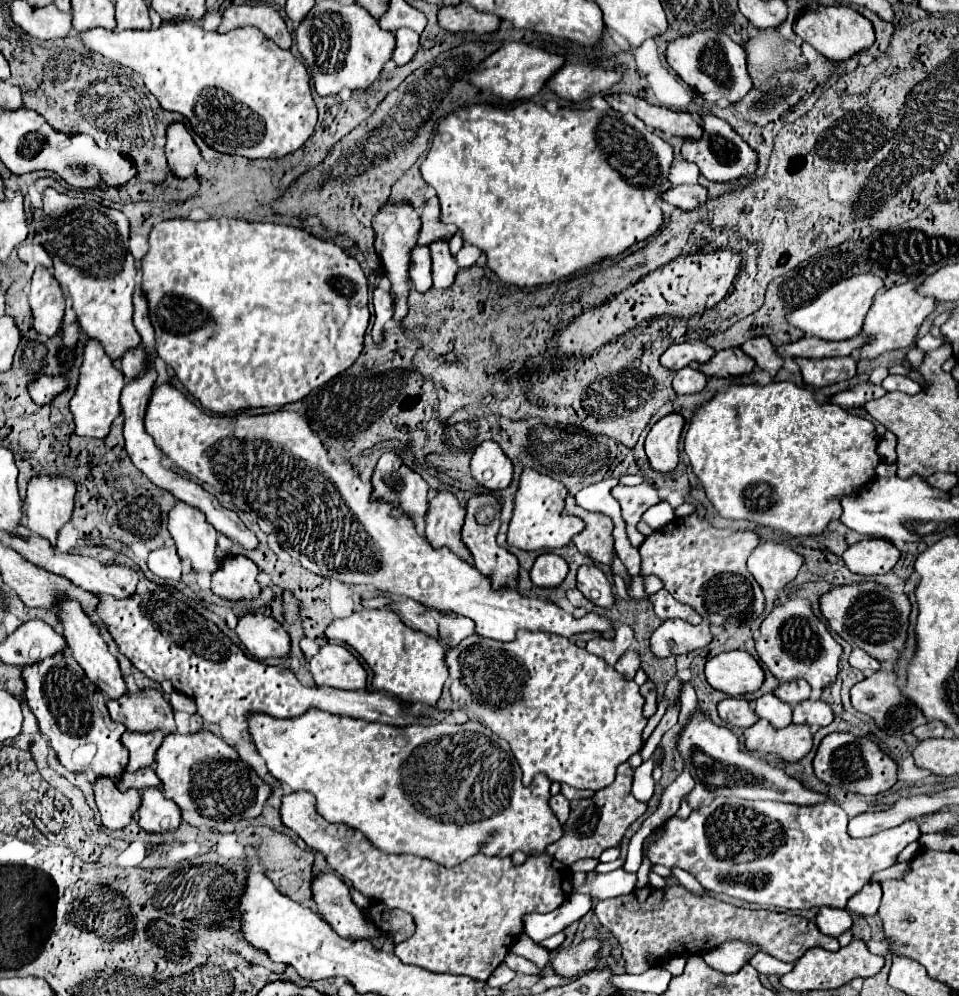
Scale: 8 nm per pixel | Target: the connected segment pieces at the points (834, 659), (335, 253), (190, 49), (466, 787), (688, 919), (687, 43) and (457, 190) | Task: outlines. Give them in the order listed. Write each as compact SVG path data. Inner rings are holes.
M793 596L785 604L775 606L773 612L763 620L761 636L757 640L757 654L779 682L805 678L809 686L819 692L835 682L843 648L831 636L827 626L813 614L811 602Z
M209 218L203 222L193 220L163 220L151 230L149 252L141 262L143 290L149 300L149 318L155 328L157 354L169 364L181 384L215 414L237 414L253 408L283 408L285 404L299 402L309 396L315 388L323 386L343 370L347 370L363 350L363 336L369 326L369 306L367 306L367 278L355 258L351 258L343 248L333 242L315 238L303 228L287 224L269 222L245 222L237 218Z
M181 20L163 22L157 30L109 32L103 28L93 28L87 30L81 40L91 48L91 52L139 72L145 80L145 86L159 100L161 108L185 116L191 122L195 134L201 136L201 140L217 152L239 154L253 160L281 158L285 154L291 154L293 150L299 150L315 130L317 108L311 98L305 64L297 60L289 50L279 48L273 40L269 40L261 30L253 26L219 34L205 32L191 20Z
M307 710L303 716L281 720L281 718L269 718L267 714L249 714L249 734L265 760L271 776L275 776L279 782L287 784L291 790L307 790L317 798L317 810L319 814L325 816L329 822L341 822L349 828L361 830L379 850L383 852L393 852L393 854L417 854L423 858L429 858L433 862L439 862L443 866L457 866L463 860L471 858L477 852L483 852L487 856L511 856L515 850L523 850L525 854L541 854L547 844L555 842L561 838L561 824L557 822L557 816L549 808L549 778L545 774L537 774L529 786L521 784L521 768L505 740L501 740L497 734L493 734L489 728L485 728L479 722L467 722L467 724L431 724L431 726L407 726L407 728L397 728L389 724L379 724L379 722L367 722L367 720L357 720L349 716L335 716L323 710Z
M681 884L667 886L665 890L645 886L627 896L601 900L595 906L595 914L601 926L619 940L629 974L641 974L649 968L647 954L653 954L659 962L663 962L673 954L703 954L725 940L759 944L763 952L789 964L795 964L809 948L823 948L829 952L837 952L841 948L837 938L821 934L807 918L777 910L737 908L711 896L695 896Z
M699 30L693 34L685 34L681 38L675 38L667 46L667 62L675 70L675 74L687 82L701 98L707 102L727 100L737 102L741 100L751 88L751 78L747 74L747 62L745 62L745 48L737 42L733 42L725 32L719 30Z
M533 100L519 102L511 108L505 108L505 104L473 104L473 106L455 110L453 114L445 116L439 122L437 134L433 138L433 148L429 150L429 156L425 158L425 162L421 164L421 174L425 182L437 190L437 198L441 202L441 220L455 224L469 244L481 248L487 254L487 266L505 284L517 284L517 286L551 284L555 280L571 276L577 270L597 264L605 256L615 256L627 250L629 246L653 236L663 226L663 214L657 208L655 198L661 196L671 186L667 176L673 162L673 148L649 130L651 128L645 126L635 114L621 114L615 110L559 108L557 114L549 114L545 106L539 106Z

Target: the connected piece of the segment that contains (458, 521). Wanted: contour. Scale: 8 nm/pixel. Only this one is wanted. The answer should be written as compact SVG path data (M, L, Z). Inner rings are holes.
M439 490L431 500L429 508L425 514L425 524L427 524L427 540L435 548L447 546L453 550L459 558L469 560L471 554L461 542L461 526L465 518L465 508L459 504L453 492Z

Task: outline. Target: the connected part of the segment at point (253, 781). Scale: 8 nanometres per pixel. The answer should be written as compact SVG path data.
M211 730L167 734L155 756L155 772L161 778L165 796L179 806L181 818L197 828L215 828L221 820L257 818L271 796L271 786L239 758L235 748Z

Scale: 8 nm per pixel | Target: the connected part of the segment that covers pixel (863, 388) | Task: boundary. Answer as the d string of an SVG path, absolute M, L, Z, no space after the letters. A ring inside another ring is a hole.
M869 380L867 382L859 382L843 392L839 392L837 396L833 396L829 402L833 404L839 404L843 408L859 408L863 404L867 404L869 400L873 398L881 398L887 390L881 386L881 384L871 384Z

